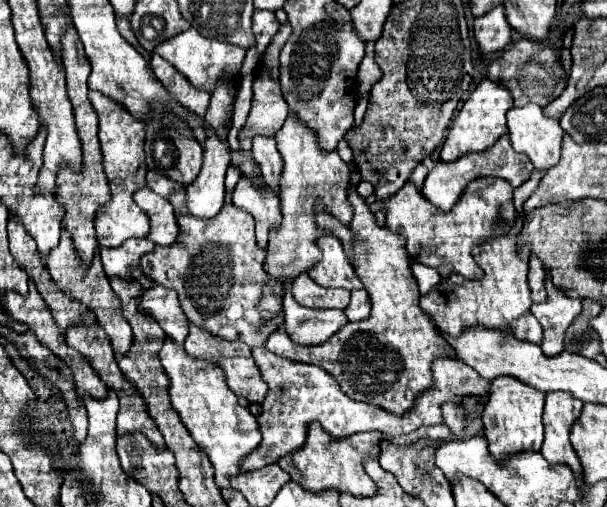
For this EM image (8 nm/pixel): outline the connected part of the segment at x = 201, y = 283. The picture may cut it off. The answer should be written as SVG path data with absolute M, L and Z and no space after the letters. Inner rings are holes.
M148 172L146 186L156 194L170 200L176 216L182 224L184 238L172 246L156 246L152 252L142 256L140 264L144 274L166 288L174 288L180 296L180 306L186 318L210 334L222 340L242 340L250 348L264 346L268 336L282 326L284 314L274 314L262 320L258 304L262 300L262 288L272 286L274 292L282 294L282 284L270 284L270 276L264 270L266 254L256 246L254 238L254 218L236 206L224 206L212 220L192 218L184 212L184 186L166 180L158 172ZM192 224L206 224L202 230ZM186 226L186 228L184 228Z

